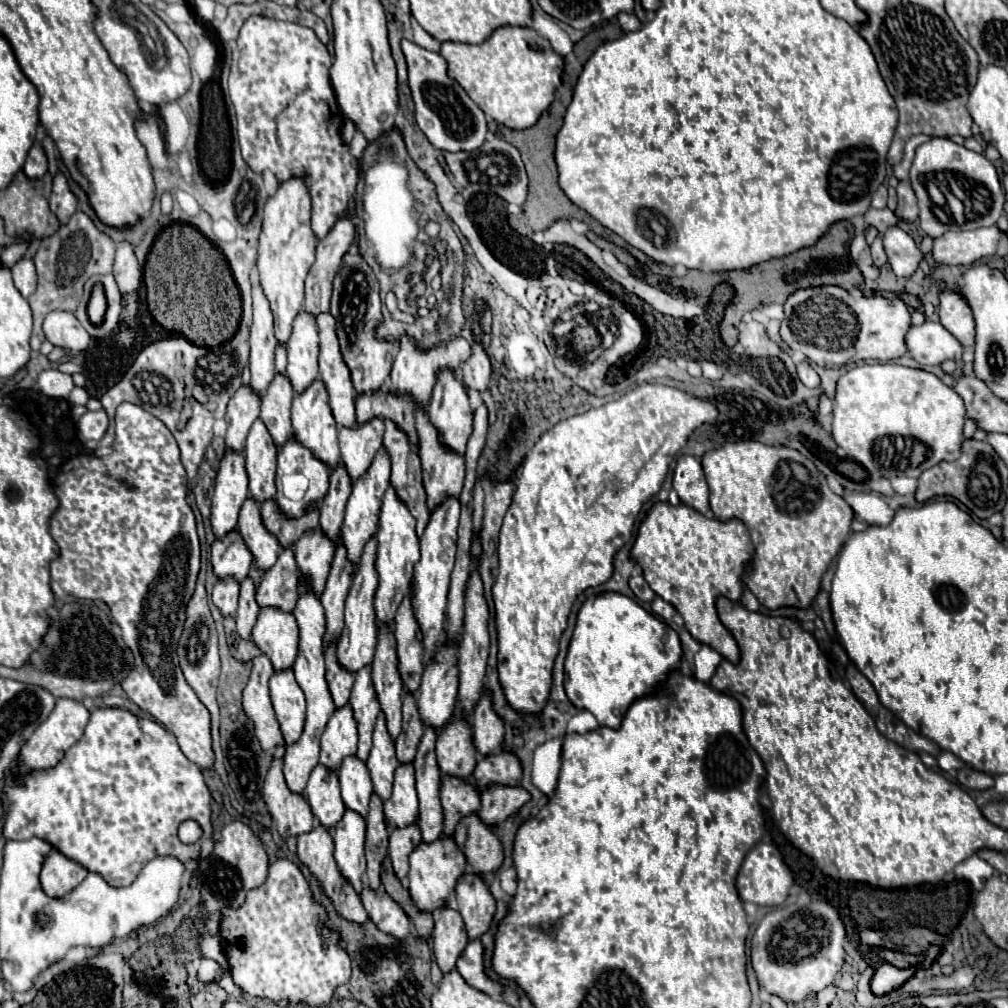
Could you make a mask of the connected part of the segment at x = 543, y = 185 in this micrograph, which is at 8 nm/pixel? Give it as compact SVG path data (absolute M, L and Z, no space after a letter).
M557 100L557 102L555 102L555 120L553 120L553 116L549 116L549 114L545 112L545 114L539 118L539 122L537 122L535 126L527 128L527 130L511 130L511 128L505 128L505 126L499 126L499 134L501 134L507 142L511 142L511 144L523 154L523 162L525 162L525 166L527 166L527 174L529 174L529 196L527 196L527 202L525 202L523 210L525 210L525 218L527 218L529 228L533 228L533 230L547 230L547 228L549 228L553 222L557 222L557 220L571 220L571 218L581 220L581 222L585 222L597 236L601 236L601 238L605 238L605 240L609 240L609 242L613 242L613 244L625 248L625 250L627 250L629 254L633 254L639 262L647 264L653 272L661 274L663 268L665 268L663 264L653 262L649 256L645 256L641 250L637 250L637 248L633 248L631 244L627 244L627 242L625 242L621 236L617 236L613 230L601 226L591 214L587 214L585 210L581 210L579 206L575 206L575 204L563 194L563 190L559 188L559 182L557 182L557 166L555 166L555 160L553 160L553 150L555 150L555 136L557 136L561 124L563 124L565 106L567 106L565 102Z

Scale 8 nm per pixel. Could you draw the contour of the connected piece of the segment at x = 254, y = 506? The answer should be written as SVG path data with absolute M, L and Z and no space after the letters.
M247 498L241 506L239 532L243 534L243 538L247 538L247 546L251 546L251 552L261 570L267 570L267 566L275 564L281 544L277 542L277 536L265 528L259 502L255 502L253 498Z

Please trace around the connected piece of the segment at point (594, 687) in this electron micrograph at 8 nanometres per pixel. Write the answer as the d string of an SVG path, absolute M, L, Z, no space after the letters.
M619 592L595 594L583 602L577 614L577 624L565 658L565 694L575 708L591 712L601 726L617 730L629 706L639 698L659 692L661 684L669 678L669 672L679 670L681 658L683 648L679 636L671 626L667 628L661 618L647 612L635 600Z

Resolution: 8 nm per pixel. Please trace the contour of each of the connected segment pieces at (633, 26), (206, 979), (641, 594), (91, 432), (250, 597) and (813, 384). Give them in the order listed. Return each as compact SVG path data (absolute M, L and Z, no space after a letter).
M623 12L623 14L617 16L617 20L619 20L621 28L627 30L627 32L631 32L631 30L639 30L639 26L641 26L641 22L637 20L635 14L625 14L625 12Z
M201 958L201 966L197 970L197 980L203 984L215 984L223 976L223 968L209 958Z
M633 576L629 580L629 588L633 590L633 594L641 600L641 602L651 602L655 598L655 592L649 588L649 584L645 582L643 576Z
M87 410L79 418L79 432L87 440L101 440L105 430L107 430L107 414L105 414L105 410L97 410L97 412Z
M247 576L241 582L239 608L237 608L237 632L241 638L251 638L251 630L255 626L255 618L259 614L259 604L255 600L255 584Z
M807 362L797 364L797 374L799 374L801 382L803 382L807 388L819 388L821 378L819 378L819 374L817 374L817 372L807 364Z

